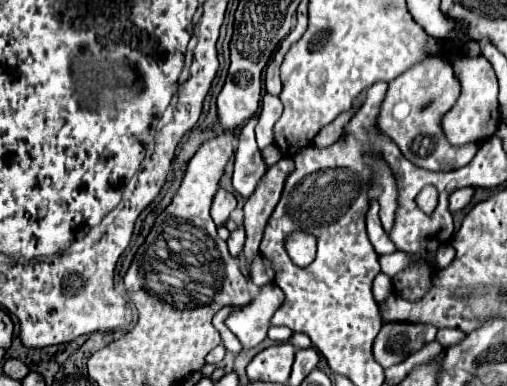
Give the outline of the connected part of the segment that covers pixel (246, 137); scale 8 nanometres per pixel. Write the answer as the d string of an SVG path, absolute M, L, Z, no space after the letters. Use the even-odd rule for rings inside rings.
M254 115L242 127L240 139L238 139L238 149L236 149L236 159L234 159L232 185L234 185L234 191L240 193L244 199L248 199L254 193L256 185L260 183L262 175L268 169L262 159L262 153L256 145L256 139L254 139L256 123L258 123L258 115Z

